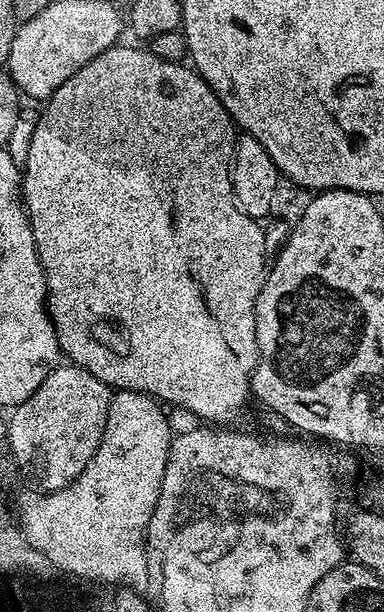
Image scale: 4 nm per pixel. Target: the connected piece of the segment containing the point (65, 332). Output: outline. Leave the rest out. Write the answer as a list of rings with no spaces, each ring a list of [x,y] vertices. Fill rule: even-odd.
[[[118,44],[110,50],[104,50],[99,56],[95,56],[95,60],[83,64],[83,68],[79,68],[79,72],[75,72],[75,76],[71,76],[71,80],[67,80],[62,84],[44,103],[44,106],[45,111],[38,116],[37,123],[33,126],[33,135],[29,138],[29,147],[25,150],[25,162],[23,158],[23,197],[25,199],[25,210],[29,214],[29,223],[35,236],[37,255],[45,273],[45,300],[49,308],[49,316],[53,320],[53,327],[57,333],[62,355],[70,363],[91,372],[96,379],[101,380],[103,384],[114,391],[130,390],[140,394],[150,394],[152,398],[156,398],[162,404],[170,402],[171,405],[178,406],[179,409],[186,410],[187,413],[194,414],[197,418],[202,418],[205,421],[202,423],[205,424],[236,423],[233,421],[244,412],[245,405],[251,402],[253,370],[257,366],[258,360],[257,337],[255,336],[255,308],[257,307],[257,297],[265,283],[267,253],[265,246],[261,243],[261,234],[258,233],[257,226],[249,221],[248,215],[240,209],[234,198],[230,166],[233,162],[233,154],[236,152],[239,130],[233,118],[227,112],[227,108],[223,108],[219,96],[215,96],[213,89],[202,80],[200,74],[193,69],[192,65],[159,60],[159,56],[155,56],[147,48],[141,47],[140,50],[137,46],[124,46],[124,44]]]

